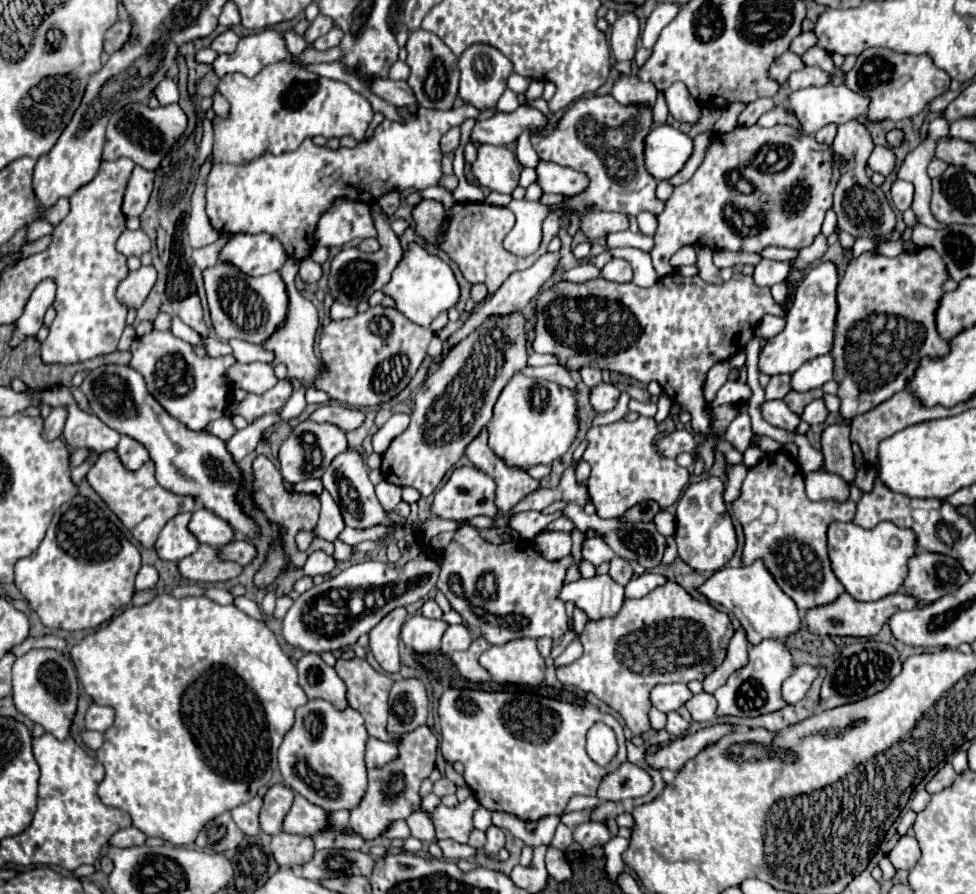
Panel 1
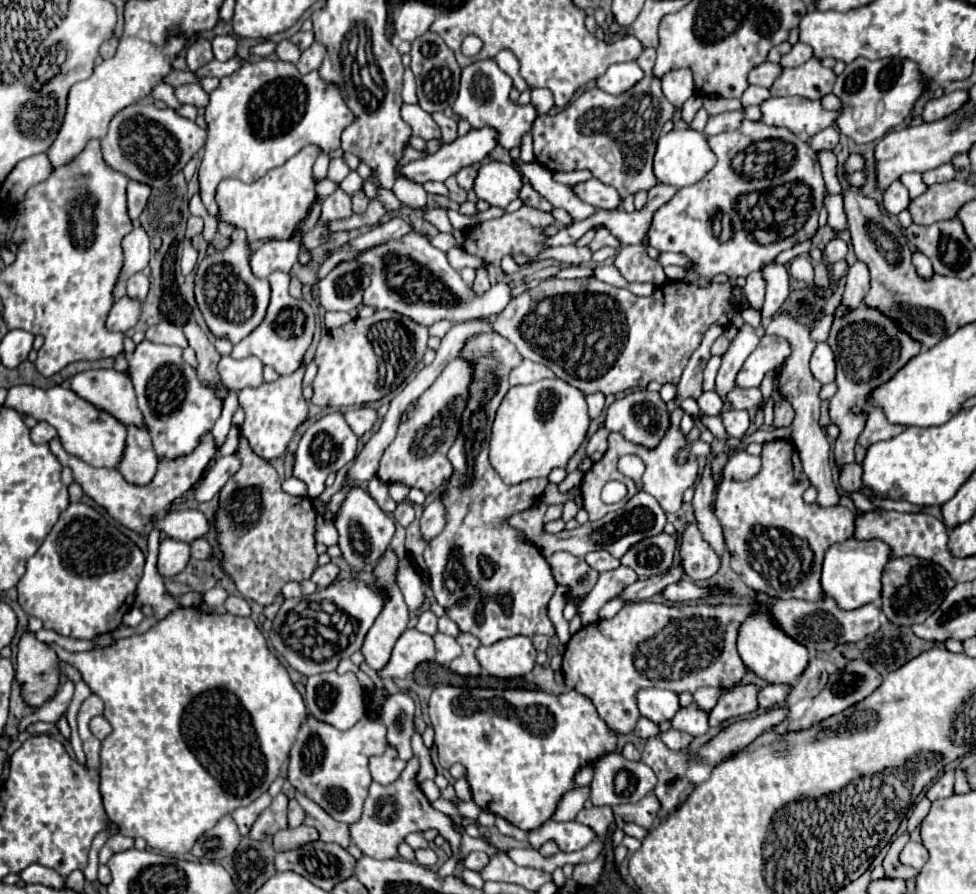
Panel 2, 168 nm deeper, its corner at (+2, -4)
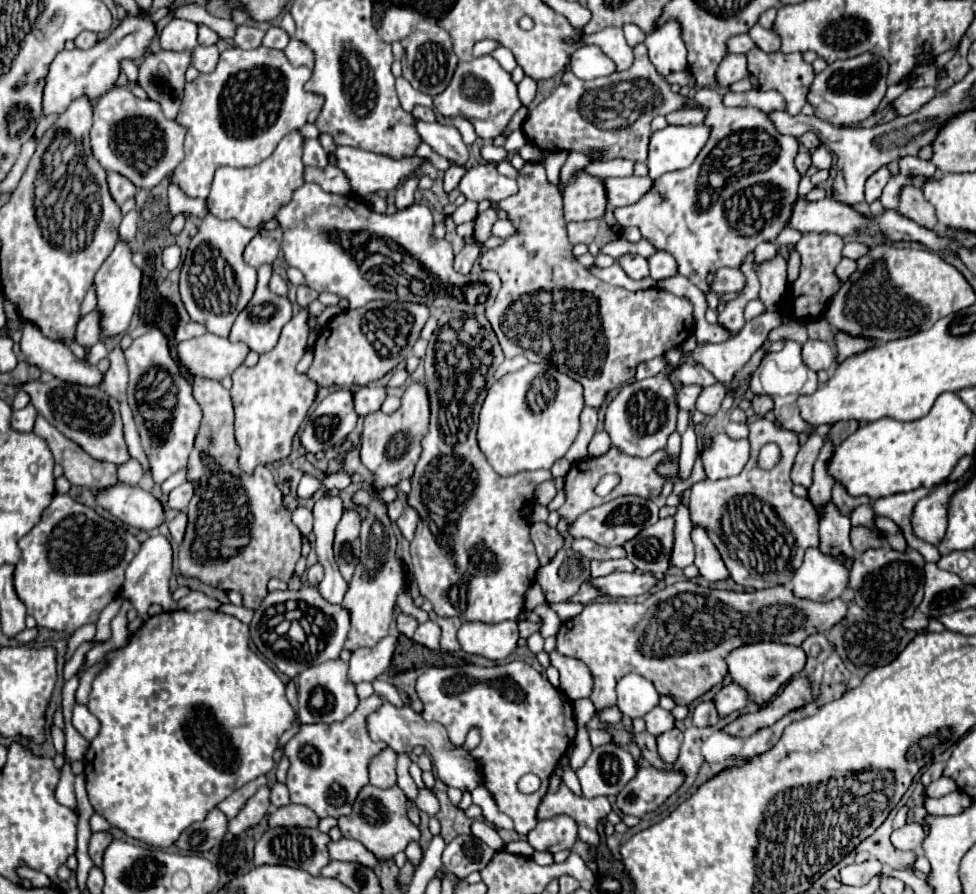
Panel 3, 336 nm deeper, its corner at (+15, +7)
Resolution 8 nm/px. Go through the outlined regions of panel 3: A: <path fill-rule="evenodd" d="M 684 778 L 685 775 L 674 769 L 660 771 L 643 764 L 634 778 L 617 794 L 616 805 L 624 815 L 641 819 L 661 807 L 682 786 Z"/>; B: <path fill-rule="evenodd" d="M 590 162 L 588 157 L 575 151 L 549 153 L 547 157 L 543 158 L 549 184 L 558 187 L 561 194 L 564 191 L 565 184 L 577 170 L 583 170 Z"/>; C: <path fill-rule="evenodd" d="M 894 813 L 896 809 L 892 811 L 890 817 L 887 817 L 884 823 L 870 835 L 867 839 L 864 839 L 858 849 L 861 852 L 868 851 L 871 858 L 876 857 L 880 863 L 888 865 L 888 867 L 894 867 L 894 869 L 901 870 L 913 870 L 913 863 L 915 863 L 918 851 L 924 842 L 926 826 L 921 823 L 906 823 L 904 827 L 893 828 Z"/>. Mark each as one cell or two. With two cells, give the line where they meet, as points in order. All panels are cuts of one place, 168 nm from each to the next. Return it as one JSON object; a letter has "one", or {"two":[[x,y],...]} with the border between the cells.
{"A":"one","B":{"two":[[569,152],[560,167],[557,186]]},"C":{"two":[[894,829],[890,834],[891,843],[899,850],[917,852]]}}

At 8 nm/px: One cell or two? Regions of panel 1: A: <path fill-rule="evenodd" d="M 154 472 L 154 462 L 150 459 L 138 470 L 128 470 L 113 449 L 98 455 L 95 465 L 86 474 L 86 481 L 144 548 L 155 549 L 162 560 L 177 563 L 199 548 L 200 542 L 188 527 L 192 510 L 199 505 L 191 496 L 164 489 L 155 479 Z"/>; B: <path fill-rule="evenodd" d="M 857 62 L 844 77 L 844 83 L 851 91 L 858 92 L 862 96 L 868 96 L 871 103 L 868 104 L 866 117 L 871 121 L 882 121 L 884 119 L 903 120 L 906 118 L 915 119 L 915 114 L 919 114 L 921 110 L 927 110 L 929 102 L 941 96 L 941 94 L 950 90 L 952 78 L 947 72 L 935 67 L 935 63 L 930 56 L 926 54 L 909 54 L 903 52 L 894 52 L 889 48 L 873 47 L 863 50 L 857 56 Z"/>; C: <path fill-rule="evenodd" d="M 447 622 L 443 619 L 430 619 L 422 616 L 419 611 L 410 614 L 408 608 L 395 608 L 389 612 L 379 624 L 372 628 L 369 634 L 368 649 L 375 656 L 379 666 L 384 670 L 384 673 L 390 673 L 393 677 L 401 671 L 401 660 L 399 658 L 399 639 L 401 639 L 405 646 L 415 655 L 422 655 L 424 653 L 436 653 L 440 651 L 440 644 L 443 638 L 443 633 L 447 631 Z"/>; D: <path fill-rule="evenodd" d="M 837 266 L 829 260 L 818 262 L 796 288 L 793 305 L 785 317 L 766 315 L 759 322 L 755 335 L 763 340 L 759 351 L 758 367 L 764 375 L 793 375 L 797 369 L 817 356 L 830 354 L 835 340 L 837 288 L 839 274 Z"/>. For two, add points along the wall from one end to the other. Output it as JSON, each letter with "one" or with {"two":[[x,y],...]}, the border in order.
{"A":{"two":[[191,510],[182,510],[174,514],[164,524],[158,532],[154,548]]},"B":"one","C":{"two":[[409,613],[400,628],[400,638]]},"D":{"two":[[784,317],[785,323],[782,329],[773,336],[763,340]]}}

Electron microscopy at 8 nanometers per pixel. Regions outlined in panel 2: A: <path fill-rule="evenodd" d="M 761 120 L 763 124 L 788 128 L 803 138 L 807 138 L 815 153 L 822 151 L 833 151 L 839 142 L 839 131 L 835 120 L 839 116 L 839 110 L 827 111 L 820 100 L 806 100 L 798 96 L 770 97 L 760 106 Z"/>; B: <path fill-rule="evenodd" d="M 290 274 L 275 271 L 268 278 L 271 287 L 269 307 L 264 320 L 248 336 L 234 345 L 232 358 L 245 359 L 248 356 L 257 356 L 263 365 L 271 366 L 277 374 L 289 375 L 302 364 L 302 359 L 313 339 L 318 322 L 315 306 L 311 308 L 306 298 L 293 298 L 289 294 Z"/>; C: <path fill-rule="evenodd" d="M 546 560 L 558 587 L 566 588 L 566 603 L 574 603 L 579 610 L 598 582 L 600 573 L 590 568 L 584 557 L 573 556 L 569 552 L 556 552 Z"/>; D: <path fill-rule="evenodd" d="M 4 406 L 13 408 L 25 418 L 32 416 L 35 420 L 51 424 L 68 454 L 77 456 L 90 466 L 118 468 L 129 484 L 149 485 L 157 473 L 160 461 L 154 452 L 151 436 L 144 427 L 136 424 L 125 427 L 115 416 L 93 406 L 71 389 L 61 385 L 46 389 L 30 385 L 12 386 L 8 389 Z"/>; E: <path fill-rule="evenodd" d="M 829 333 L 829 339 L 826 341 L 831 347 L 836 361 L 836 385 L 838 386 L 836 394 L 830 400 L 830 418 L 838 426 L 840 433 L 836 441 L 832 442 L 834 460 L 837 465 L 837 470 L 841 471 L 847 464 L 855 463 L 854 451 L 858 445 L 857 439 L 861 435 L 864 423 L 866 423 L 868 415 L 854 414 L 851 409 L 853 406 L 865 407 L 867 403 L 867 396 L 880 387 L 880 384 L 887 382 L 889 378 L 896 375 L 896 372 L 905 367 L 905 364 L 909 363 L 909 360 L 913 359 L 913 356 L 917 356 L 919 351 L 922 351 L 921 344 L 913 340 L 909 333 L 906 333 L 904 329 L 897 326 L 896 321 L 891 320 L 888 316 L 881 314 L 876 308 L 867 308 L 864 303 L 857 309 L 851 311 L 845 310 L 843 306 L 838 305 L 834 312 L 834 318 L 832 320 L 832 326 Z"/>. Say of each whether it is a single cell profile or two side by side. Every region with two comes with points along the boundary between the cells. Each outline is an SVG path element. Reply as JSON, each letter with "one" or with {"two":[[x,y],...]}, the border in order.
{"A":{"two":[[834,125],[829,125],[807,138]]},"B":"one","C":"one","D":{"two":[[127,427],[124,453],[118,463],[118,467]]},"E":"one"}

